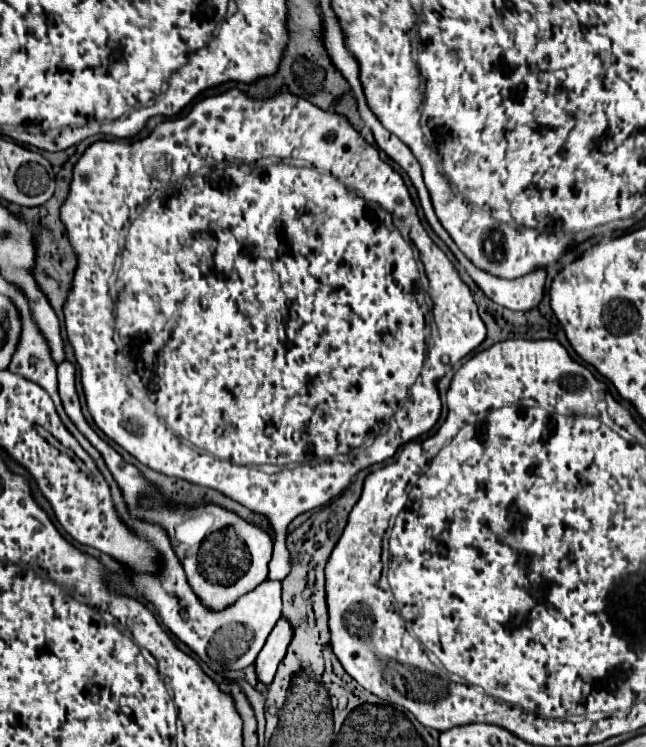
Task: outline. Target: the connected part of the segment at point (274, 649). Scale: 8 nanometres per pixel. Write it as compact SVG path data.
M280 618L280 622L274 626L272 634L268 636L268 642L264 644L264 648L260 650L258 658L256 658L256 678L262 684L270 684L278 664L282 662L288 642L292 638L292 628L288 626L288 622L284 622L284 618Z

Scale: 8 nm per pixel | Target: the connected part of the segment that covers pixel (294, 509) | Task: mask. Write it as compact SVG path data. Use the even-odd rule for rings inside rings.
M230 88L230 90L222 92L222 94L206 96L206 98L198 100L198 102L190 108L190 112L188 112L186 116L162 120L162 122L156 124L156 126L152 128L152 132L150 132L146 138L142 138L142 140L96 140L94 144L90 144L90 146L86 148L86 152L84 152L84 154L80 156L80 160L74 164L72 182L70 182L70 192L68 192L66 202L64 202L62 208L60 208L60 220L62 220L64 228L66 228L70 246L72 246L72 250L74 250L74 254L76 254L76 260L78 260L76 270L74 270L74 278L72 278L72 288L68 290L68 296L66 296L66 302L64 302L66 336L68 336L68 342L70 342L72 350L74 350L76 362L78 362L78 366L80 366L80 380L82 380L86 404L88 404L88 410L90 410L90 414L92 414L96 426L98 426L110 440L114 440L120 448L124 448L126 452L130 452L130 454L132 454L138 462L142 462L144 466L150 466L150 468L156 470L156 472L164 472L166 476L176 476L176 478L188 480L188 482L192 482L192 484L198 484L198 486L206 486L206 488L218 490L218 492L222 492L224 496L232 498L234 502L246 506L246 508L252 510L254 514L260 514L260 516L268 518L268 522L270 522L270 526L272 526L272 530L274 530L274 534L276 534L276 540L284 540L284 538L286 538L286 528L288 528L288 524L290 524L296 516L300 516L300 514L304 514L304 512L310 512L310 510L314 510L314 508L320 508L320 506L328 504L332 498L336 498L336 496L352 482L352 478L354 478L360 470L364 470L364 468L368 468L368 466L372 466L372 464L376 464L376 462L384 462L386 458L392 458L394 452L398 450L398 446L402 446L402 444L406 444L406 442L410 442L410 440L422 436L424 432L428 432L428 430L438 422L438 418L440 418L440 408L442 408L440 392L438 392L438 380L444 378L444 376L452 370L452 366L454 366L456 362L460 362L464 356L468 356L472 350L476 350L476 348L484 342L484 338L486 338L486 326L484 326L484 322L482 322L482 318L480 318L480 314L478 314L476 302L472 300L470 288L460 280L456 268L454 268L452 262L446 258L446 254L444 254L444 252L434 244L429 235L426 234L424 226L420 224L417 208L412 198L410 198L410 194L408 194L408 188L406 188L402 176L400 176L388 162L380 160L378 150L376 150L374 146L370 146L370 144L358 134L358 130L354 130L354 126L350 124L350 120L348 120L346 116L342 116L342 114L338 114L338 112L332 112L332 110L322 110L322 108L314 106L312 102L308 102L306 98L294 96L294 94L290 94L290 92L274 92L274 94L268 96L268 98L258 98L258 100L256 100L256 98L248 96L246 92L242 92L242 90L238 90L238 88ZM226 158L228 158L228 160L238 158L238 160L242 160L242 162L240 162L240 164L230 164L230 166L226 166L226 168L216 168L216 166L222 164L222 160L226 160ZM160 166L164 166L164 172L170 172L170 178L168 178L168 180L166 180L166 176L164 176L164 178L158 178L158 176L160 176L158 172L162 172ZM370 200L372 200L372 202L378 202L382 208L390 210L392 214L388 214L388 212L382 210L380 206L378 206L376 210L372 210L376 204L372 204ZM144 202L148 202L148 204L142 208L142 212L138 214L138 218L130 224L128 236L126 236L126 222L133 219L133 216L136 215L136 209L139 205L144 204ZM403 234L407 235L408 238L412 238L414 246L418 248L420 260L422 260L424 270L426 270L426 276L428 276L428 280L430 280L430 290L428 290L428 294L430 294L430 298L432 298L432 302L434 302L434 320L436 320L438 330L440 330L440 338L436 338L436 342L434 342L430 354L428 354L428 342L426 342L426 338L428 338L428 324L426 324L428 312L422 312L422 310L428 310L428 308L424 308L424 304L426 304L426 302L424 302L424 290L422 290L422 286L418 284L418 280L420 280L420 270L418 270L418 262L416 262L416 258L414 258L414 248L412 248L410 242L404 240Z

